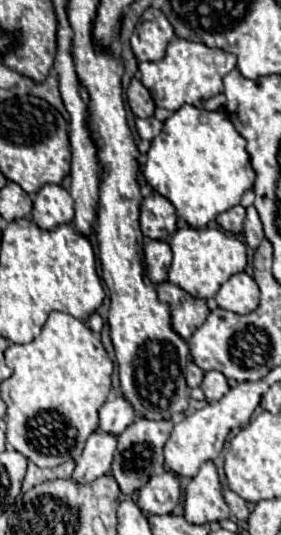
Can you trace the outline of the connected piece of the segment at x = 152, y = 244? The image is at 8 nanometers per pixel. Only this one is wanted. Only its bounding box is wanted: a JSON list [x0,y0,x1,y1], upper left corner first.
[144,240,172,284]

